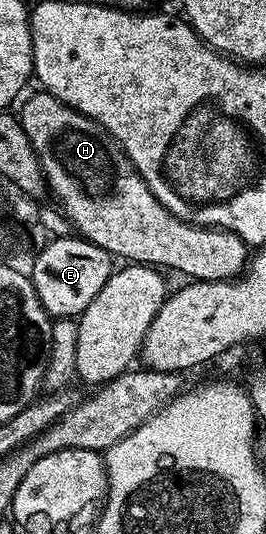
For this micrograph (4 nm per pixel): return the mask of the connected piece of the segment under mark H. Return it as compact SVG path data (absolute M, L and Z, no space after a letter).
M39 91L21 109L18 109L20 125L26 131L36 152L38 163L50 193L56 196L55 204L68 218L73 230L84 240L102 247L113 258L137 265L150 265L161 270L177 269L192 281L231 282L244 272L249 260L250 249L244 240L228 229L210 229L207 225L191 225L181 217L174 216L146 187L142 175L124 154L124 148L107 133L94 119L82 115L62 103L53 93Z

